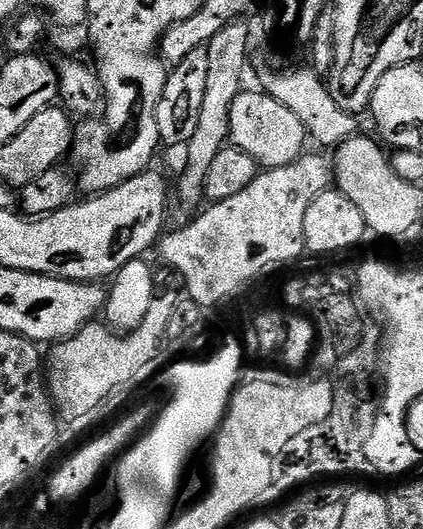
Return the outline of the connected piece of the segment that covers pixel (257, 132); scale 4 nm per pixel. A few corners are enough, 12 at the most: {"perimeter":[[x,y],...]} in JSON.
{"perimeter":[[241,91],[228,136],[264,169],[305,152],[306,130],[290,107]]}

